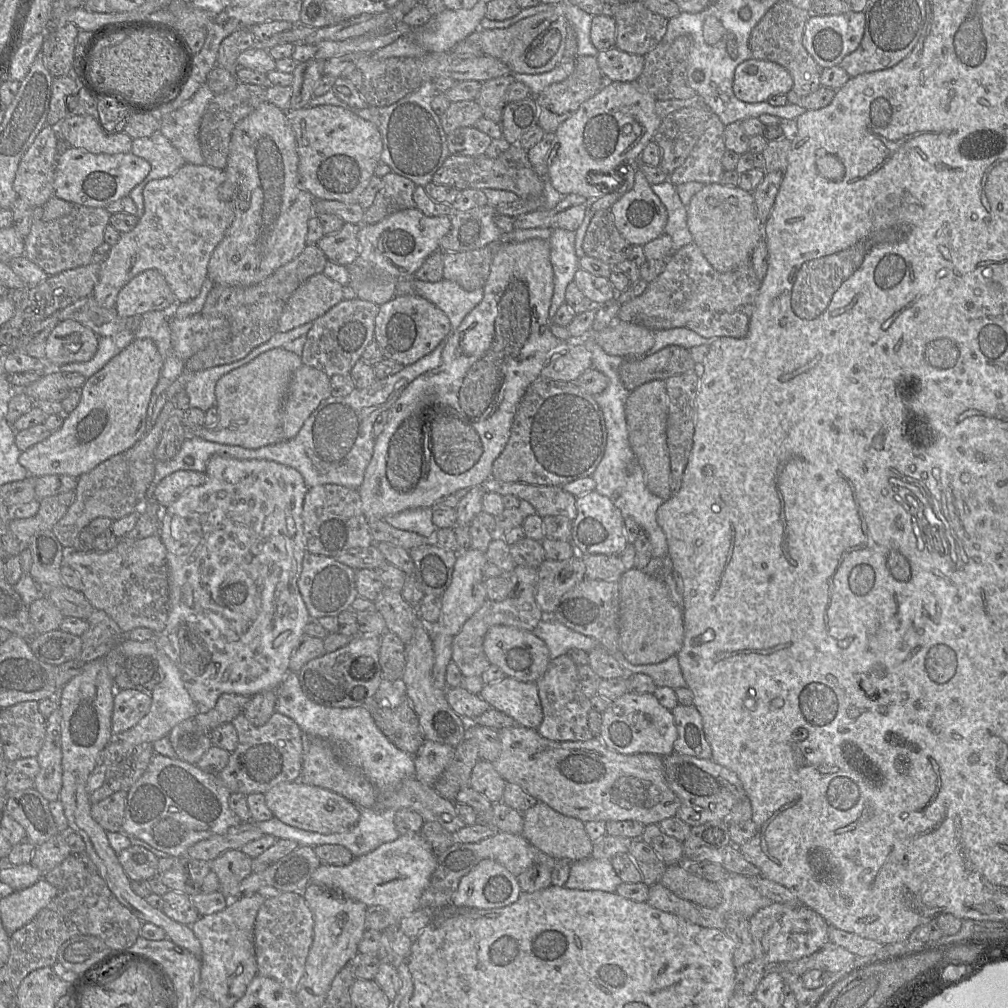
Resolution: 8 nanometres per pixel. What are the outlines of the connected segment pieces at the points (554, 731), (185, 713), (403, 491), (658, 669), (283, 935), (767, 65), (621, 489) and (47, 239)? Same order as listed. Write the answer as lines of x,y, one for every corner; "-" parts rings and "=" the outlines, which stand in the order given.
568,654
561,655
550,661
545,673
535,682
543,711
543,720
537,732
544,738
554,741
587,741
595,737
588,725
590,699
580,688
577,667
=
156,634
156,658
162,671
162,680
151,692
152,703
149,712
132,728
118,734
115,739
132,745
152,744
158,739
167,737
170,731
179,723
195,718
198,707
184,686
180,671
180,657
175,654
168,635
=
534,238
524,242
508,242
500,245
492,259
490,272
483,290
481,302
466,315
449,338
442,352
440,365
409,383
389,409
387,423
381,434
375,439
371,460
365,470
363,482
358,489
362,511
367,521
383,519
386,516
409,509
433,507
439,500
455,493
457,490
482,485
489,479
493,462
503,451
509,439
516,408
526,389
540,376
540,372
550,354
566,344
566,341
554,337
550,331
551,323
548,320
548,311
554,291
554,273
550,259
550,245
547,240
=
620,651
612,654
612,656
618,661
627,674
646,674
652,678
657,687
670,687
674,690
680,687
686,687
677,655
672,655
660,663
646,665
631,664
=
280,892
276,897
266,898
254,925
257,973
273,978
296,992
304,975
313,935
313,914
301,892
=
748,59
735,69
733,92
747,103
765,102
775,95
786,95
793,88
793,78
781,65
760,59
=
571,338
575,341
583,341
592,357
592,367
608,377
608,385
601,393
593,396
595,402
602,411
607,439
603,457
591,477
595,481
595,491
608,497
621,511
623,518
631,517
643,530
651,544
652,557
663,559
668,556
668,544
666,536
658,525
656,512
664,500
652,494
644,481
643,470
633,453
628,438
628,428
625,415
625,404
630,394
619,377
619,367
626,358
607,354
592,338
=
76,205
71,213
52,221
42,220
42,207
33,207
30,232
25,238
25,256
48,275
86,266
94,250
104,241
104,230
111,214
104,207

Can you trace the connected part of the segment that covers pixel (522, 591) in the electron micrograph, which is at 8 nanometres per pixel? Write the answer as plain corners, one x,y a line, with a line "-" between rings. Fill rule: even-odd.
516,565
509,574
506,574
512,582
512,591
507,598
502,601
487,599
481,608
464,623
460,632
453,637
451,660
456,663
463,676
481,676
489,667
490,662
484,653
483,642
490,627
505,625
532,631
543,619
545,614
535,600
537,574
536,568

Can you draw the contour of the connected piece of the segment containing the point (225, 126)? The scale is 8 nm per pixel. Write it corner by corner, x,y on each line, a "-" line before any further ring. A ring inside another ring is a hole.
238,83
233,90
213,96
201,118
199,128
199,141
206,165
225,169
231,133
235,125
264,101
266,101
266,88
245,83

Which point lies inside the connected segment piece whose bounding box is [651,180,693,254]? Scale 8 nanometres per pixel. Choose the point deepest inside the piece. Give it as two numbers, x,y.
676,227

